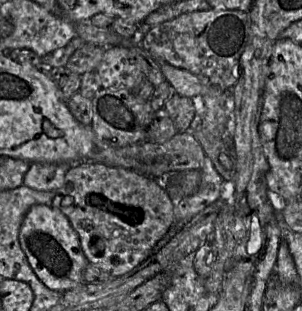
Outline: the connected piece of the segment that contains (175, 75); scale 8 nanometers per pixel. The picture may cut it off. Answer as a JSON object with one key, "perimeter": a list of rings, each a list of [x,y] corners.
{"perimeter":[[[157,60],[160,71],[163,73],[166,81],[170,83],[174,92],[180,96],[188,97],[193,100],[195,114],[193,117],[193,130],[200,125],[201,119],[205,113],[203,95],[208,92],[211,86],[209,82],[202,80],[199,76],[188,70],[174,67],[164,61]]]}

